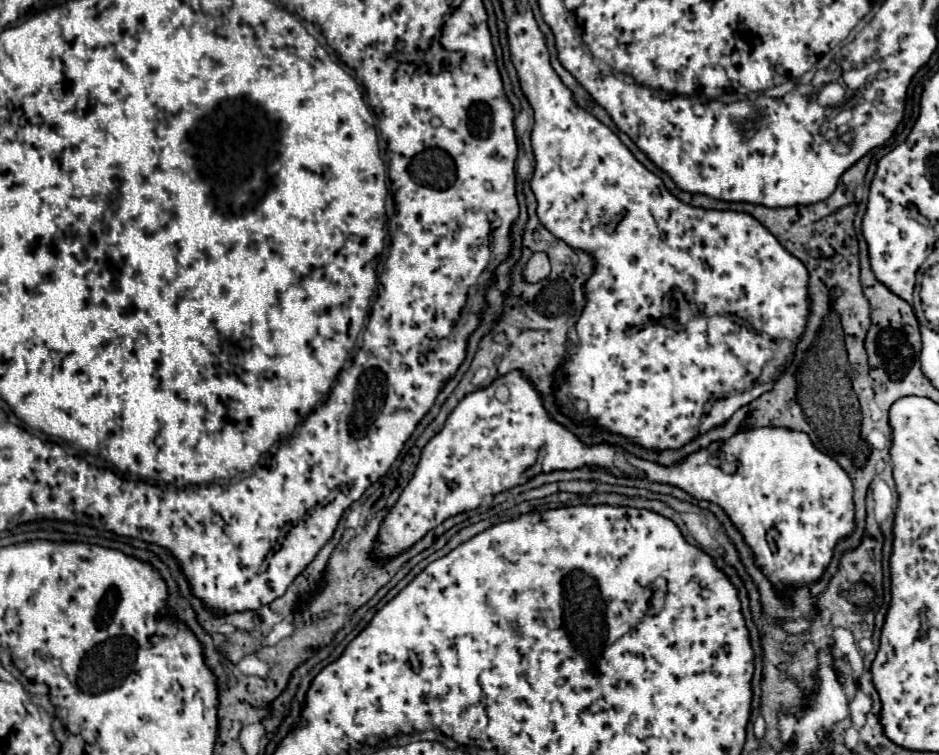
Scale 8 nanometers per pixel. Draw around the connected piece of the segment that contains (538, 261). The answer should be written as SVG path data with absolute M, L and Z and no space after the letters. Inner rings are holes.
M537 252L527 262L523 274L525 274L525 280L527 282L539 282L539 280L545 280L549 276L549 272L551 272L549 256L545 252Z

